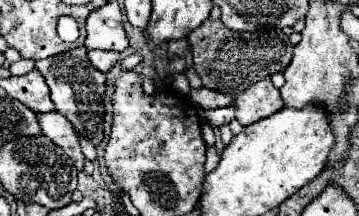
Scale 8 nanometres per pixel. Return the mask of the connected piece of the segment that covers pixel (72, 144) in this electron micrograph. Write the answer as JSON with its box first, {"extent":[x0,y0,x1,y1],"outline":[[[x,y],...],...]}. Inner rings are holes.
{"extent":[37,111,85,171],"outline":[[[55,111],[37,115],[37,121],[43,135],[47,135],[55,145],[61,145],[61,149],[73,159],[77,171],[83,171],[85,157],[81,153],[79,139],[73,125],[61,113],[55,113]]]}

